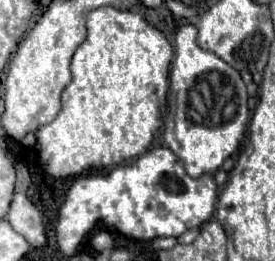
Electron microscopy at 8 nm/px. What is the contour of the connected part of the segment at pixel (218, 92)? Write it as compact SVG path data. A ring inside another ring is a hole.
M183 25L175 35L175 57L171 63L171 93L175 97L175 115L171 119L171 131L167 133L169 149L183 161L185 171L191 177L215 173L223 161L239 149L249 121L247 89L241 75L221 57L203 51L195 41L197 37L199 29L195 29L195 25ZM203 85L207 85L207 91L213 95L211 107L203 99Z

